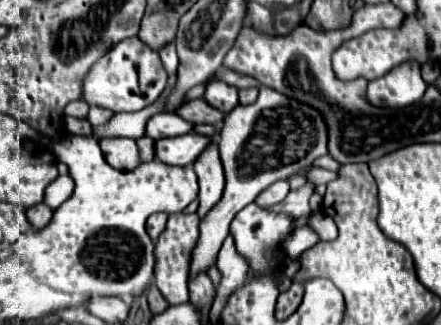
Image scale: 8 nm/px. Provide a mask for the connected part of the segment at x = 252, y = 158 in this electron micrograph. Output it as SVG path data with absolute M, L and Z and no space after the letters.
M260 86L254 104L238 104L226 114L218 150L224 164L226 188L218 206L200 222L200 240L192 252L190 278L198 272L206 272L216 262L216 254L228 236L230 222L240 208L248 206L272 182L286 180L310 166L316 158L328 154L328 124L320 110L312 110L312 106L304 106L304 102L296 102L268 86Z

